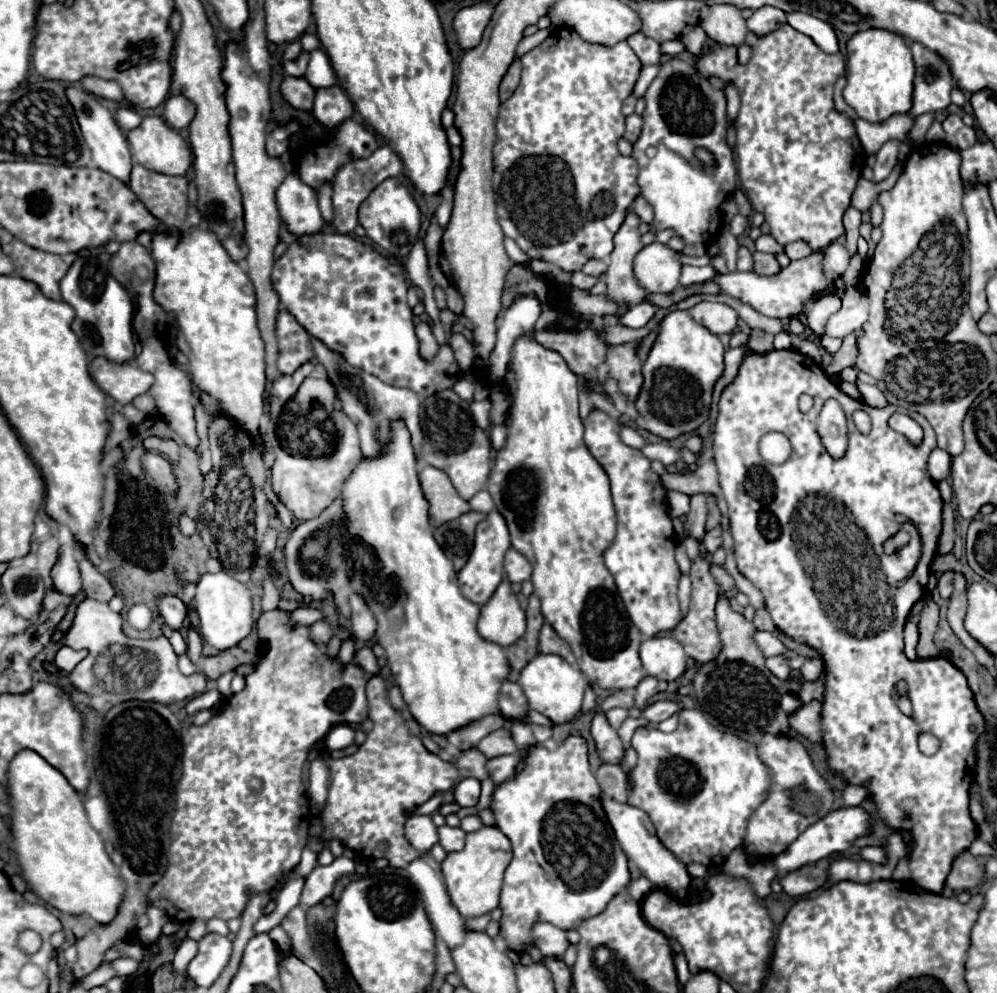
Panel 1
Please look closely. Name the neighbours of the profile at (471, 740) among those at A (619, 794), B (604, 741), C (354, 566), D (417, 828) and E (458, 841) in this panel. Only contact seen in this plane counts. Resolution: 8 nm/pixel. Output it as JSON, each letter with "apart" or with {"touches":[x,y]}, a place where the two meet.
{"A":"apart","B":"apart","C":{"touches":[474,721]},"D":"apart","E":"apart"}

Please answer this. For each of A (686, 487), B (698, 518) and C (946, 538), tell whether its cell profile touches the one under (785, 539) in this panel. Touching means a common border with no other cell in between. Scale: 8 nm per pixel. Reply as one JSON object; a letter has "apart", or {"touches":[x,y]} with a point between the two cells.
{"A":{"touches":[719,481]},"B":"apart","C":{"touches":[940,528]}}

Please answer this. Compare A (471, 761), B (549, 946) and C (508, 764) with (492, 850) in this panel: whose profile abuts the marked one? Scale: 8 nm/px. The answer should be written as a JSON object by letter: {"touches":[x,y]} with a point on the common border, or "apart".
{"A":"apart","B":"apart","C":"apart"}

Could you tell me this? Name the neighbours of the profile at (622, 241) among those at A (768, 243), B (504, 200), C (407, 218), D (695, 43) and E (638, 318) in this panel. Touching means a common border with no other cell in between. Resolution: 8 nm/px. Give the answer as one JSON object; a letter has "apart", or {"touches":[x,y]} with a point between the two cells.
{"A":"apart","B":{"touches":[616,232]},"C":"apart","D":"apart","E":{"touches":[632,306]}}

